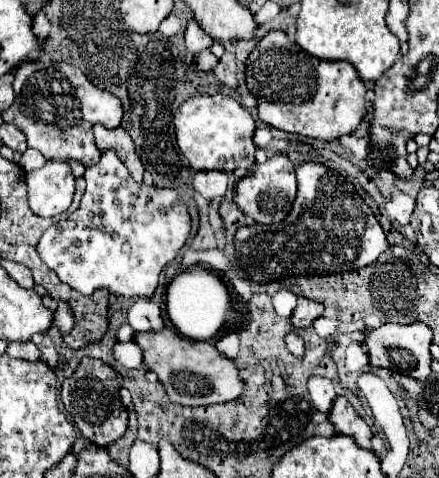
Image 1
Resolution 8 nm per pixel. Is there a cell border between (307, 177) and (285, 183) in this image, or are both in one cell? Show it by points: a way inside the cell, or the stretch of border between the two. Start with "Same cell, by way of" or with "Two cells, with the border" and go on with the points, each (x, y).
Two cells, with the border (258, 224), (270, 225), (283, 222), (290, 213), (290, 210), (292, 210), (297, 194), (296, 164)

